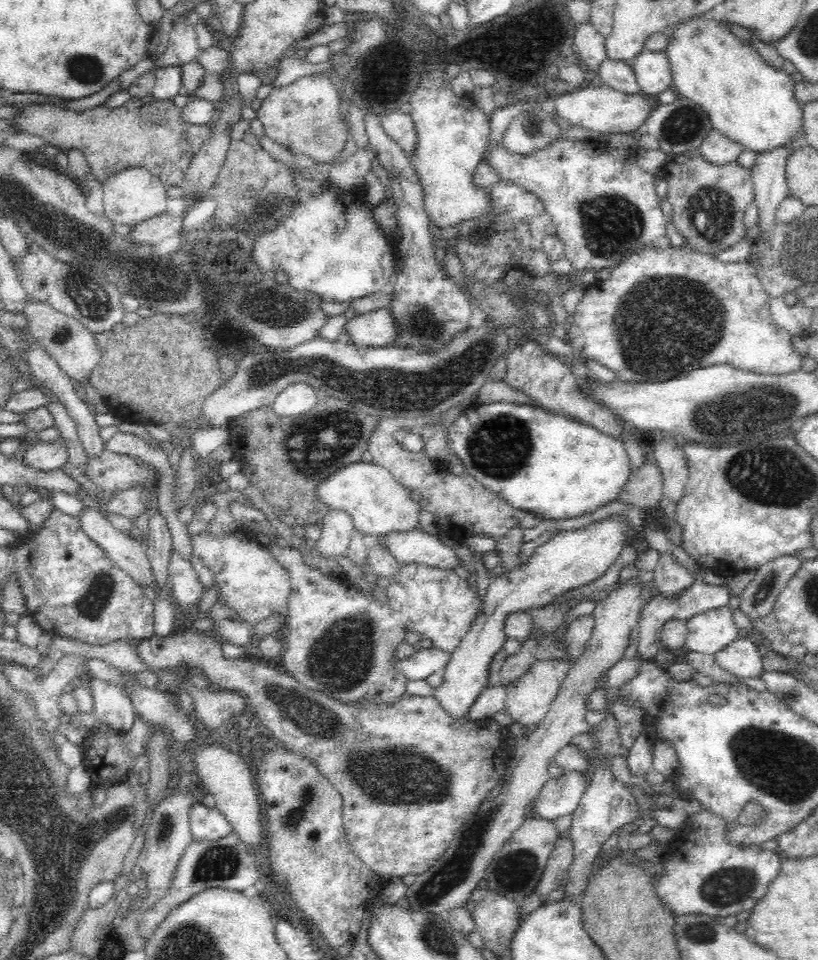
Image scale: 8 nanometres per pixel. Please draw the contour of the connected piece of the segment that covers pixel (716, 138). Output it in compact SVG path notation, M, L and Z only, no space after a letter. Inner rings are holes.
M714 128L699 148L702 151L702 157L714 164L726 164L736 161L744 150L742 145L726 138L724 134Z

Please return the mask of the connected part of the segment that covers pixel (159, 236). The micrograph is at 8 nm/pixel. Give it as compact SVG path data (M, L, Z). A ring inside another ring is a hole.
M164 211L134 225L129 234L134 240L140 240L142 244L154 245L166 240L172 234L181 232L182 228L184 228L184 213L174 216Z

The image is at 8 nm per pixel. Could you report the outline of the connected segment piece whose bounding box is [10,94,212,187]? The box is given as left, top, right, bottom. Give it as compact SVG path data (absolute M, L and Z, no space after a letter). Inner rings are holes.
M151 94L141 98L130 97L123 105L120 105L120 108L109 109L102 104L79 112L52 103L33 104L24 107L10 124L17 132L40 136L45 146L52 145L60 152L66 152L72 147L80 147L86 155L89 171L100 183L126 167L144 165L154 175L158 175L162 183L167 184L168 187L179 186L182 183L188 166L195 154L198 154L201 144L211 137L212 130L208 123L197 125L186 121L182 109L170 99L156 100Z

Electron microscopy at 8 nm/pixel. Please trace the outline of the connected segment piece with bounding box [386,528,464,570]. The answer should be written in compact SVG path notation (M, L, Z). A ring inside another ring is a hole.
M418 528L408 532L392 532L386 537L389 550L398 562L428 563L433 567L454 570L464 564L464 560L456 556L454 548Z

